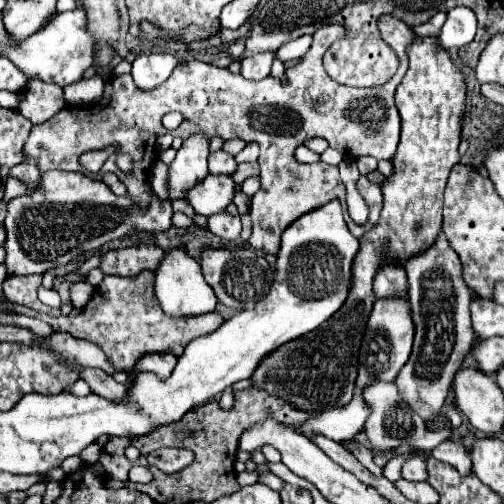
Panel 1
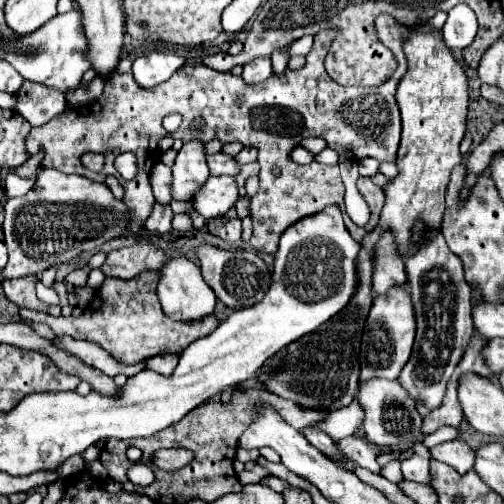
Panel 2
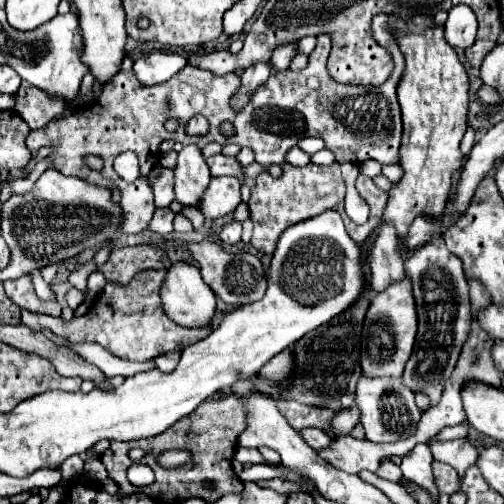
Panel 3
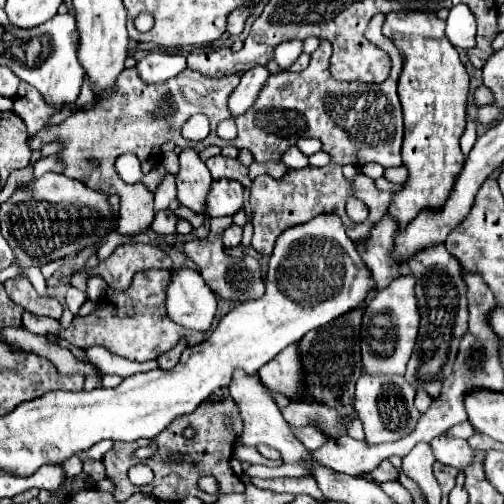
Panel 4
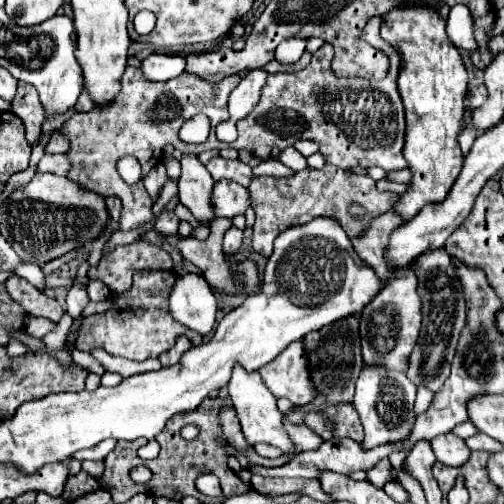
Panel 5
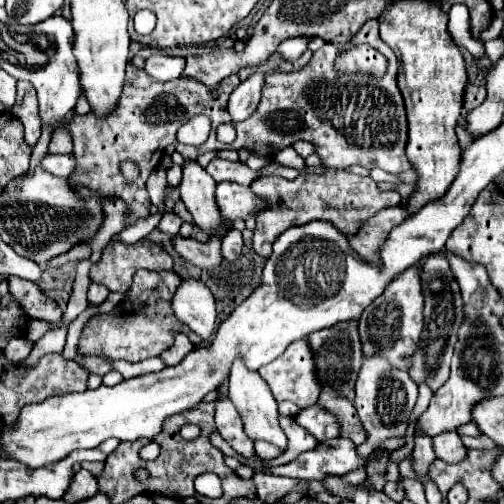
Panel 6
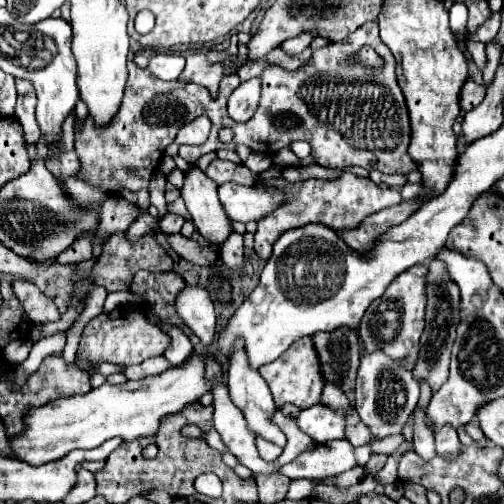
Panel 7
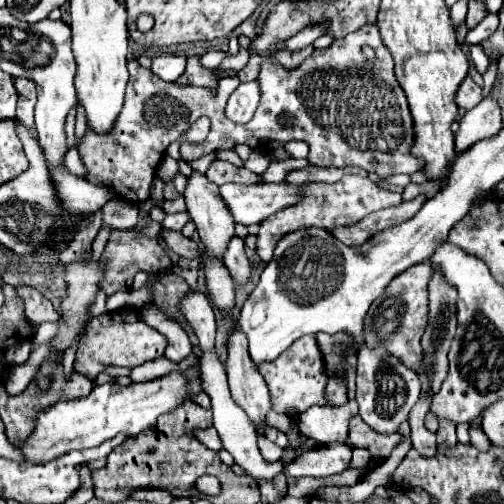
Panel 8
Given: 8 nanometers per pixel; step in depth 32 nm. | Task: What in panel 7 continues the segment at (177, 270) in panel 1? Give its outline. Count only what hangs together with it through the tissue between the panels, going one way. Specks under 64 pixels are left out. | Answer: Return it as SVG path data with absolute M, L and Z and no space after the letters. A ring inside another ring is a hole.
M186 284L178 292L174 308L184 324L202 340L204 346L210 346L214 342L216 312L214 300L206 288L202 288L200 284Z

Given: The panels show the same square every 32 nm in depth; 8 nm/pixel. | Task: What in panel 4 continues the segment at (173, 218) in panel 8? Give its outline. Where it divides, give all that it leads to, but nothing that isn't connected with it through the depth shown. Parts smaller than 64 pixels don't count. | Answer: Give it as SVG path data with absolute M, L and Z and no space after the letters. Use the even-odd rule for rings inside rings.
M160 210L156 212L150 230L154 230L156 234L172 234L176 226L176 214L172 210Z

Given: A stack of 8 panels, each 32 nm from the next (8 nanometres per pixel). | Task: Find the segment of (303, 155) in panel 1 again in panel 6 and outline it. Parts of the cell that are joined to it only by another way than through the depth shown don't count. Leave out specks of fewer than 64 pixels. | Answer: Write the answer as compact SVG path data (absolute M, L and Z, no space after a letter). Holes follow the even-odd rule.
M288 146L288 148L280 150L280 152L274 156L274 160L276 160L276 162L280 162L280 164L284 164L284 166L296 168L296 170L304 170L304 168L306 168L304 158L302 158L302 156L292 148L292 146Z

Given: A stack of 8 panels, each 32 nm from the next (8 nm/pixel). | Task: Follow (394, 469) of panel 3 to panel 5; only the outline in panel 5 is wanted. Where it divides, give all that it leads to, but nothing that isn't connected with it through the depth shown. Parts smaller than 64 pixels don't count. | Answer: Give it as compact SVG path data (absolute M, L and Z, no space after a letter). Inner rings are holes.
M388 458L380 460L372 470L367 472L367 480L376 484L377 488L382 488L386 482L392 478L392 464Z

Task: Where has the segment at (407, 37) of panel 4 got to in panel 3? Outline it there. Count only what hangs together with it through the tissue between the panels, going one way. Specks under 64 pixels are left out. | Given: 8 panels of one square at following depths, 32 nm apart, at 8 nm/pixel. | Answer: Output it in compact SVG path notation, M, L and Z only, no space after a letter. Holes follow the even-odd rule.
M390 16L390 28L398 30L398 44L406 58L406 70L398 82L398 102L402 108L402 146L400 146L400 168L404 176L392 184L388 190L388 204L384 208L382 224L392 224L398 230L398 238L406 238L410 224L418 216L426 216L430 220L440 220L446 208L448 192L450 192L450 176L456 168L462 166L462 152L460 140L468 128L466 114L468 114L468 76L464 66L460 64L454 48L448 46L444 40L442 26L436 26L430 16L416 16L414 20L400 20Z

